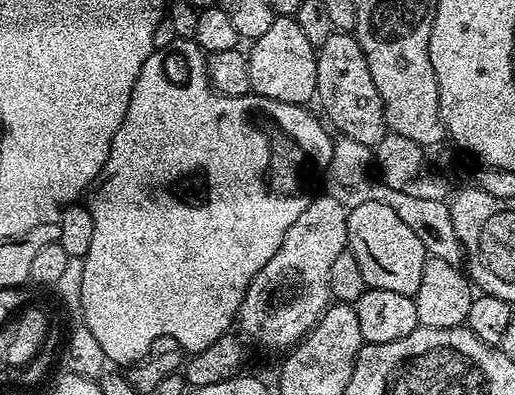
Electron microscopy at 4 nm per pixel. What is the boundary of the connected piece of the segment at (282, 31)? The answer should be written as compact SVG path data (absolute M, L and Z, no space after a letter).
M275 16L269 30L253 40L247 52L251 92L264 101L276 100L286 104L306 105L316 99L317 48L305 38L295 16Z

